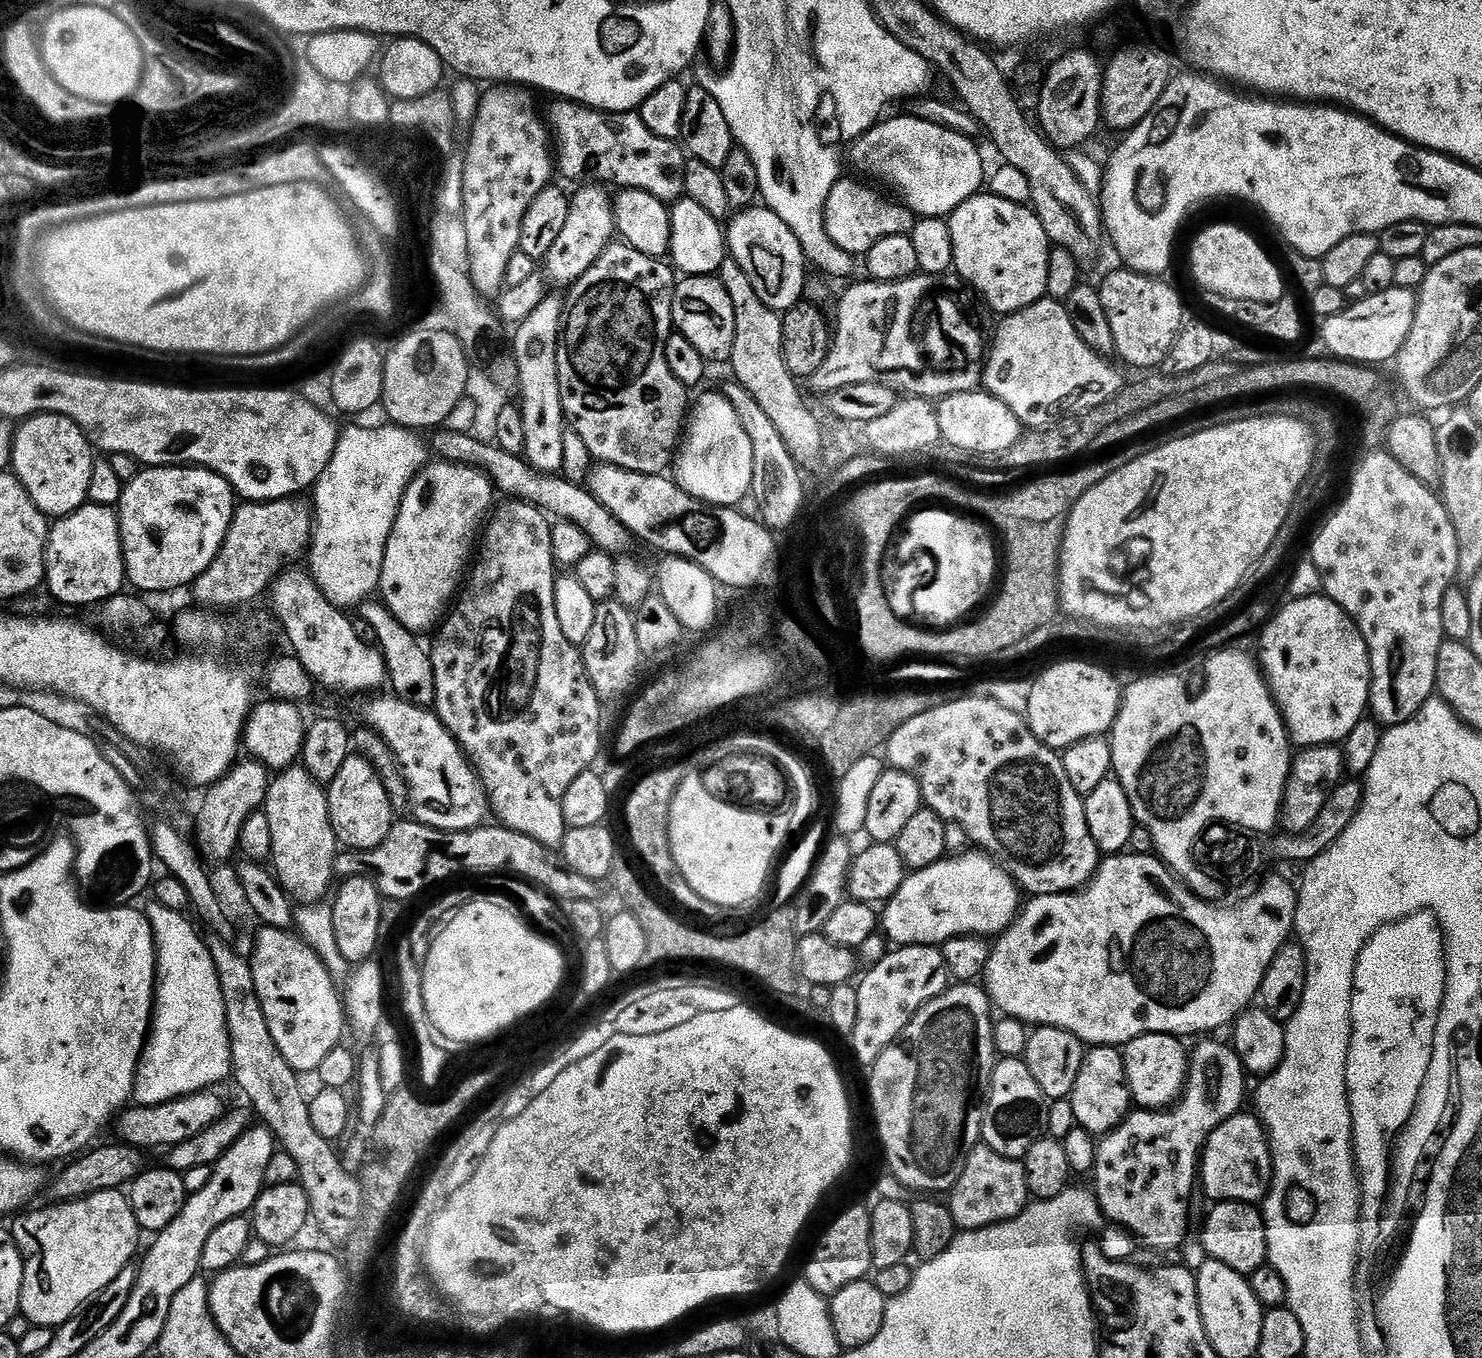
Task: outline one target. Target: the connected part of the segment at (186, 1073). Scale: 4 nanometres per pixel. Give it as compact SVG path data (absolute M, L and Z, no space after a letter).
M158 932L154 934L156 943L156 1002L152 1013L152 1026L148 1043L140 1055L140 1065L136 1071L136 1091L134 1100L137 1105L161 1104L189 1096L195 1092L215 1089L224 1079L229 1079L232 1071L231 1042L227 1028L227 1012L224 1009L222 986L219 984L218 970L211 960L205 937L198 938L198 948L178 948L162 950Z

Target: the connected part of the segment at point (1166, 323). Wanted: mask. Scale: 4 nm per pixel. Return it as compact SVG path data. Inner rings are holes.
M1131 270L1119 271L1110 273L1098 284L1102 310L1113 335L1115 355L1136 368L1159 369L1170 346L1174 346L1181 324L1185 323L1184 304L1170 285L1163 284L1163 279Z

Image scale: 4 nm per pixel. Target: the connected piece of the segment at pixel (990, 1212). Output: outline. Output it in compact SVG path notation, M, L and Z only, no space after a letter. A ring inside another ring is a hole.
M981 1142L968 1156L962 1178L958 1178L946 1203L957 1229L969 1232L1014 1219L1024 1211L1029 1200L1023 1163L1006 1158Z

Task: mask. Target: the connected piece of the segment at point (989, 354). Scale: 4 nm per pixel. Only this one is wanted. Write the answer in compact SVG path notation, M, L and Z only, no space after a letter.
M1045 298L1026 306L1021 312L1005 315L1001 320L1004 321L997 326L996 337L990 340L990 347L986 352L982 388L1010 406L1025 429L1046 428L1073 410L1097 408L1115 401L1116 395L1125 387L1126 380L1120 377L1119 370L1110 362L1112 360L1093 351L1078 336L1061 301Z

